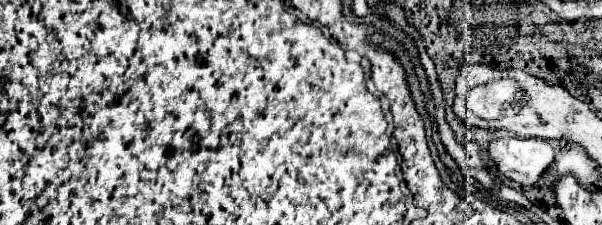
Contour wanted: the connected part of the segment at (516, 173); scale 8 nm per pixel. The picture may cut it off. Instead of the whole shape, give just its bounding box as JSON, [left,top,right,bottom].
[488,135,554,187]

